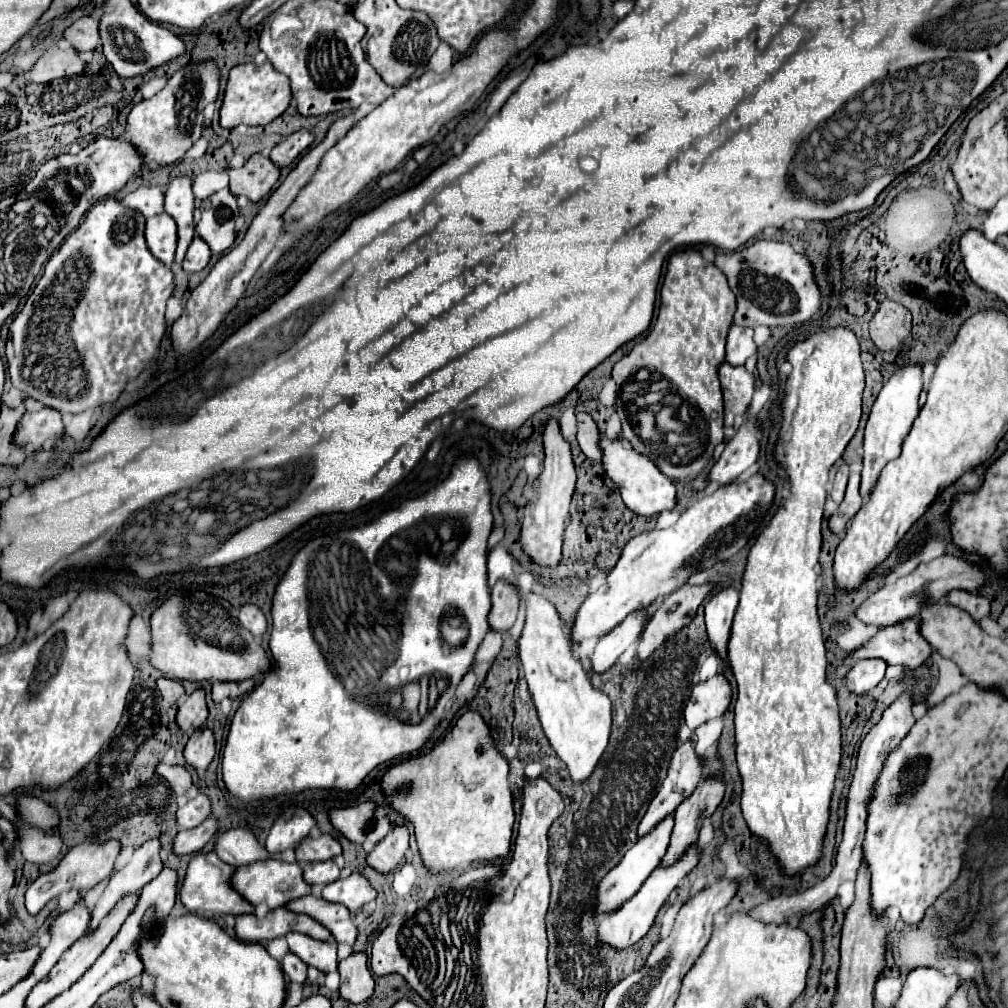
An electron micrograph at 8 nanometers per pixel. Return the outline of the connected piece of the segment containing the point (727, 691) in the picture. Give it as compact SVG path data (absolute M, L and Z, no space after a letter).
M722 673L698 683L684 709L686 725L694 731L702 723L724 715L724 711L730 705L730 699L732 699L732 687Z

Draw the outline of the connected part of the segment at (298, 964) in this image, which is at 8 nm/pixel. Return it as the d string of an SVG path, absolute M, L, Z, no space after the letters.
M286 953L286 957L282 959L282 971L288 977L288 981L292 981L292 983L306 981L306 965L298 957L294 957L292 953Z

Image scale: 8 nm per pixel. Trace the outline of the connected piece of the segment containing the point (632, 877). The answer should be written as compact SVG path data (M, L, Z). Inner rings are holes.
M674 813L668 815L666 819L662 819L650 833L642 835L642 839L638 839L636 845L626 851L624 859L606 875L606 879L602 879L602 883L598 887L598 901L596 901L598 913L614 911L614 907L620 907L626 899L630 899L638 891L638 887L642 887L642 883L646 881L650 871L654 871L654 867L658 867L662 857L666 855L672 827L674 827Z

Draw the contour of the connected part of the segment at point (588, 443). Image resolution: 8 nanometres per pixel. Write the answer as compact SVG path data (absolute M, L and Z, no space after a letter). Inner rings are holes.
M576 413L578 419L578 443L586 457L600 461L602 449L598 447L598 427L588 413Z

